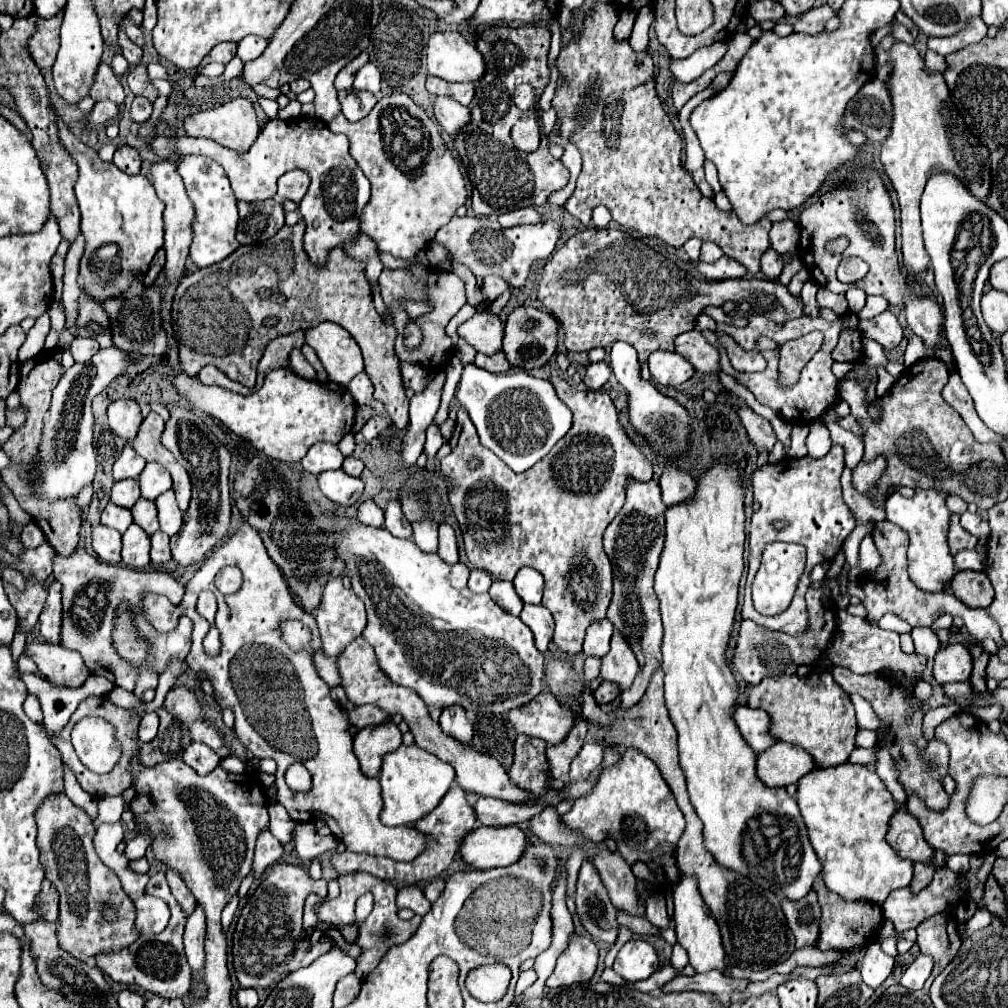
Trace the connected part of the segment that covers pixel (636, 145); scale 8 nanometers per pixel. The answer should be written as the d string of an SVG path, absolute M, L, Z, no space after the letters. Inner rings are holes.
M609 1L609 3L595 3L595 5L591 7L591 11L585 15L583 27L573 33L577 39L571 39L569 45L565 45L565 47L561 49L559 59L557 59L557 69L559 69L559 75L563 77L563 83L557 87L555 97L553 97L553 101L551 101L551 107L557 111L559 131L575 131L575 133L569 137L569 141L571 141L571 143L581 151L581 155L583 155L583 169L581 169L581 173L579 173L579 177L577 177L575 193L571 195L569 203L565 203L565 209L567 209L573 217L577 217L585 227L591 227L591 213L593 213L593 209L595 209L597 205L605 205L605 207L611 209L613 221L617 221L619 225L623 225L623 227L627 227L627 229L635 229L635 231L639 231L639 233L645 235L645 237L657 237L657 239L665 241L665 243L671 245L671 247L683 247L691 237L699 237L701 241L713 241L713 243L717 243L717 245L723 249L723 253L725 253L727 257L733 257L735 261L739 261L741 265L745 265L751 275L755 275L755 273L761 269L761 255L769 249L769 229L771 229L771 221L769 221L769 219L761 219L759 223L747 227L747 225L739 223L739 217L735 215L735 211L721 211L721 209L717 209L717 205L715 205L711 199L707 199L707 197L701 195L701 191L699 191L697 185L693 183L691 175L689 175L689 173L683 169L683 165L681 165L683 141L681 141L681 137L677 135L677 131L675 131L675 127L673 127L673 123L671 123L671 119L667 117L667 113L665 113L665 109L663 109L663 105L661 105L661 101L659 101L659 97L657 97L655 73L653 73L653 57L651 57L651 53L649 53L649 51L633 51L631 45L629 45L629 41L617 41L615 35L613 35L615 23L619 21L619 15L621 15L621 7L615 5L613 1Z

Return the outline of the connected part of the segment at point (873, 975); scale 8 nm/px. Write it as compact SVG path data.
M871 943L865 951L865 957L859 965L859 971L861 971L861 977L863 981L877 989L893 971L893 957L885 955L879 947L879 943Z

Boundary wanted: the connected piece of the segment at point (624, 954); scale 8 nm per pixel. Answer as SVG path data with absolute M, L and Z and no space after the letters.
M633 939L621 947L615 957L613 971L627 981L647 979L659 967L655 947L645 939Z

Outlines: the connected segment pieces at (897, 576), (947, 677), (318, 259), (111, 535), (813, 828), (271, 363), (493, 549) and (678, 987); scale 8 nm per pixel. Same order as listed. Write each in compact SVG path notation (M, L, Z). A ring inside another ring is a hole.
M891 521L877 523L873 529L873 539L883 555L883 563L875 573L867 573L861 577L861 587L865 589L867 599L863 605L867 607L867 619L871 623L877 623L885 613L895 613L901 619L905 619L911 627L931 627L935 619L939 619L943 613L949 613L953 617L961 617L975 641L983 641L985 637L991 637L999 647L1005 647L1003 639L999 639L999 627L995 627L995 621L987 613L987 609L971 609L963 601L959 601L953 593L943 595L931 595L915 587L915 583L909 579L907 573L907 533L901 527L895 527Z
M955 643L947 645L935 655L935 679L939 683L955 683L955 681L967 681L973 671L973 659L965 645Z
M299 115L287 121L271 119L267 127L259 133L255 145L251 145L251 151L247 151L247 155L235 155L235 151L219 145L217 141L193 139L187 135L179 137L155 133L149 145L159 159L173 159L191 153L213 157L225 169L235 197L247 203L274 197L277 193L277 181L283 173L293 169L307 171L311 185L307 195L299 203L299 211L303 221L307 223L303 249L309 261L317 267L323 267L327 263L327 255L331 249L345 243L353 243L361 233L359 217L365 205L369 203L369 179L363 175L363 171L351 157L349 139L345 135L331 133L327 125L317 117Z
M97 525L93 529L93 549L107 563L121 563L121 533L111 527Z
M843 763L837 767L811 771L799 781L797 787L797 803L807 825L811 845L823 865L825 885L829 891L841 895L843 899L869 899L881 905L891 891L903 889L911 883L913 863L901 859L895 849L885 841L885 835L889 831L889 819L895 815L897 805L875 771L865 765Z
M297 331L297 333L291 333L287 337L275 339L275 343L271 343L271 347L267 347L267 351L263 353L263 359L259 361L257 387L255 389L259 389L263 385L263 379L269 371L279 369L279 367L287 367L291 349L301 349L303 343L305 343L305 333L303 331Z
M551 377L559 399L573 411L571 431L551 449L551 453L541 459L535 467L515 473L511 471L495 453L487 451L477 437L475 425L469 415L459 409L455 433L449 439L451 453L441 459L441 471L451 479L453 489L449 491L449 503L453 505L455 517L463 531L465 553L473 567L489 571L497 579L513 581L521 567L533 567L545 577L543 605L551 611L555 619L553 641L557 647L569 655L581 651L583 637L591 621L603 619L611 603L613 569L611 561L603 551L603 531L615 519L625 503L625 485L629 479L649 481L651 463L641 453L641 449L625 435L617 421L617 409L607 391L597 389L575 389L561 377ZM479 459L479 467L471 469L469 461Z
M709 971L709 973L697 973L693 977L679 975L663 987L663 993L669 993L669 991L703 991L703 993L719 995L719 999L727 1001L735 987L747 987L747 983L749 981L745 981L745 979L731 979L719 971Z

